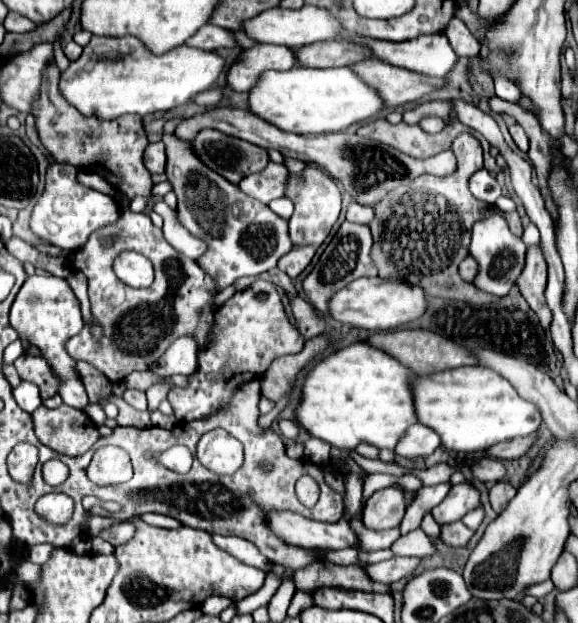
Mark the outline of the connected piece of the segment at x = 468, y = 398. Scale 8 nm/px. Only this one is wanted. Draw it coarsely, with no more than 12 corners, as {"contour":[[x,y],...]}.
{"contour":[[481,365],[413,375],[419,423],[449,451],[487,451],[541,423]]}

